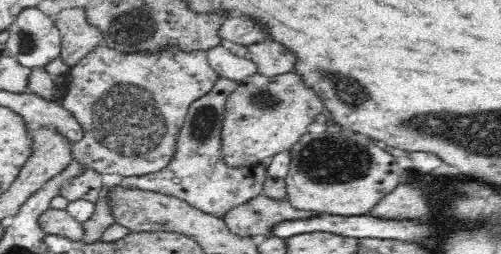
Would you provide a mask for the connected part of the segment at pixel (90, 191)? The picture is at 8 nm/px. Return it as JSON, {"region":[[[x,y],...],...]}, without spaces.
{"region":[[[87,169],[80,177],[75,177],[65,183],[61,187],[60,194],[67,197],[70,202],[88,200],[95,204],[103,195],[104,190],[101,173],[95,169]]]}

